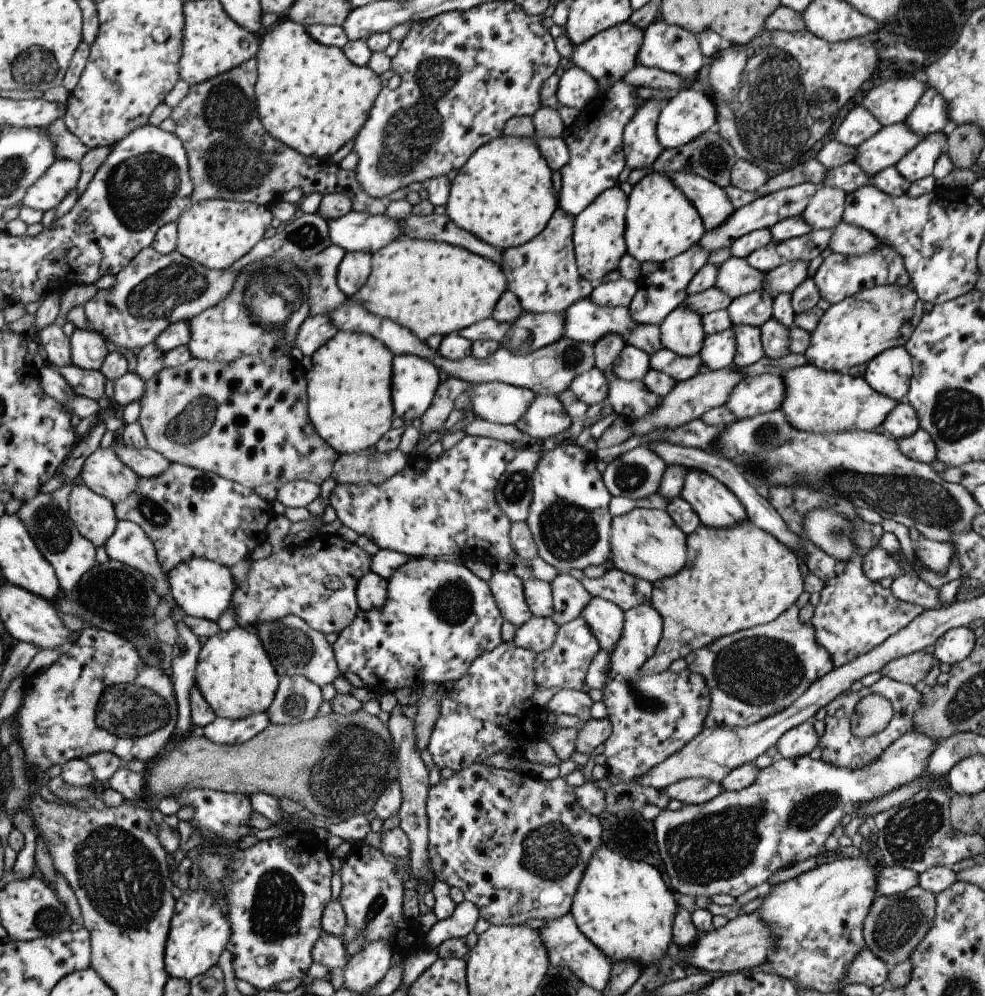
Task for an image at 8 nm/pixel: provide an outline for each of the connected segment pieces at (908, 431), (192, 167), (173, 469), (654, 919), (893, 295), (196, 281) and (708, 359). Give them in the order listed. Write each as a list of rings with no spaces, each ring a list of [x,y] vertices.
[[[905,399],[895,404],[881,424],[881,431],[895,440],[911,436],[917,429],[915,411]]]
[[[253,57],[227,72],[191,85],[183,100],[170,109],[169,117],[174,120],[176,126],[173,134],[181,141],[187,155],[188,173],[192,182],[191,203],[203,199],[222,198],[265,207],[279,201],[287,190],[299,186],[303,195],[310,192],[320,192],[322,195],[341,193],[348,197],[353,211],[370,215],[383,214],[386,206],[379,199],[371,198],[364,193],[353,171],[341,169],[338,164],[328,164],[330,157],[304,157],[265,132],[258,119],[257,102],[254,97],[255,81],[256,58]]]
[[[171,463],[165,472],[157,476],[139,477],[138,487],[123,502],[113,506],[118,521],[134,522],[149,537],[165,578],[177,563],[195,557],[207,558],[226,567],[232,567],[241,559],[248,558],[258,544],[266,542],[265,526],[275,514],[272,503],[261,499],[253,490],[215,473],[177,463]]]
[[[601,840],[600,846],[586,864],[569,913],[583,936],[609,959],[611,965],[631,961],[643,970],[666,954],[667,946],[672,941],[672,922],[677,905],[673,890],[665,886],[663,877],[655,867],[644,862],[633,862],[632,858],[627,860],[617,852],[611,852]]]
[[[877,285],[863,289],[853,296],[845,297],[838,303],[832,303],[824,310],[815,330],[810,332],[809,344],[803,355],[807,359],[807,364],[816,366],[818,369],[846,374],[851,366],[867,364],[874,356],[888,348],[904,346],[917,324],[919,324],[923,313],[922,300],[909,286]]]
[[[153,247],[142,248],[127,264],[123,265],[123,268],[114,276],[113,283],[107,289],[97,289],[93,296],[82,304],[84,308],[85,318],[87,319],[86,329],[90,331],[98,332],[105,341],[112,342],[115,348],[120,350],[133,350],[133,348],[143,348],[146,344],[153,343],[157,335],[160,335],[169,324],[177,321],[189,321],[194,316],[197,316],[200,312],[203,312],[206,308],[215,306],[220,300],[223,300],[232,289],[237,277],[242,272],[241,268],[231,270],[227,267],[222,269],[210,269],[197,264],[195,261],[189,260],[187,257],[181,256],[179,252],[173,249],[169,254],[159,254]]]
[[[729,327],[715,334],[705,335],[698,355],[707,369],[722,369],[732,365],[735,351],[735,333],[733,327]]]

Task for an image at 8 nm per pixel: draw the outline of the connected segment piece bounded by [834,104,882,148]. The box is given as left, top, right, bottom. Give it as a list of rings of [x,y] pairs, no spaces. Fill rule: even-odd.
[[[863,106],[849,110],[835,132],[834,140],[857,148],[862,142],[881,130],[879,121]]]

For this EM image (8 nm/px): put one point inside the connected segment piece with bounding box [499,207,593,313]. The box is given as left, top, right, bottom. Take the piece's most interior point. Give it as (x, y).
(541, 273)

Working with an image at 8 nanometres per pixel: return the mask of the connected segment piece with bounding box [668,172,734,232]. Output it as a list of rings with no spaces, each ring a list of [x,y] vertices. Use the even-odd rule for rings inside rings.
[[[690,172],[668,176],[699,213],[704,232],[712,232],[733,214],[734,209],[729,198],[716,184]]]

